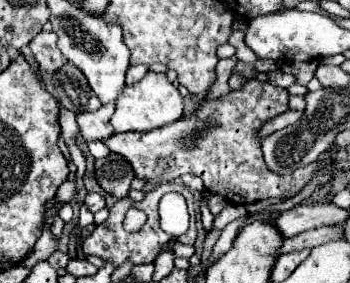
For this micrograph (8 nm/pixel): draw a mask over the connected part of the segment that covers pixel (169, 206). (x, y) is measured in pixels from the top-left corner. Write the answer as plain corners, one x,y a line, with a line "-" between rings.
169,192
161,198
159,204
159,214
161,214
161,228
173,236
185,234
189,226
189,214
187,214
187,204
185,198
177,192

